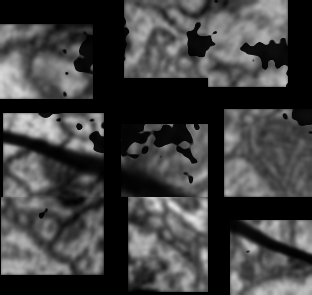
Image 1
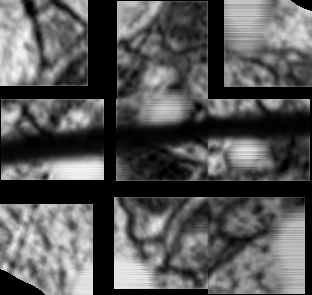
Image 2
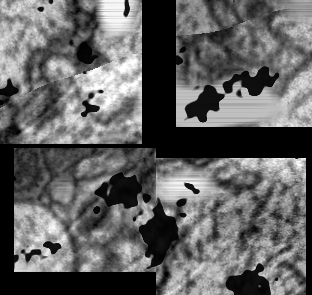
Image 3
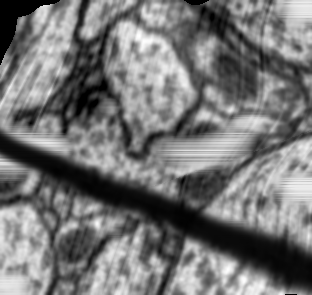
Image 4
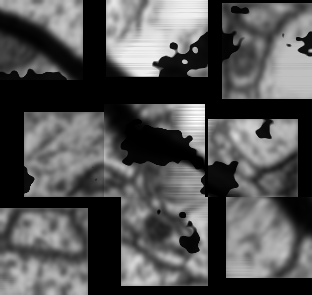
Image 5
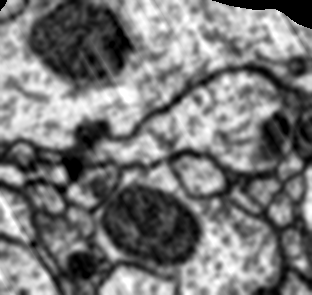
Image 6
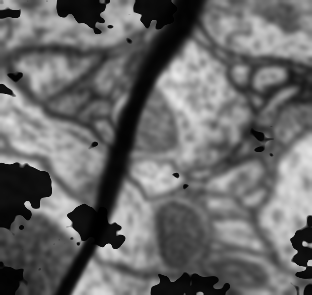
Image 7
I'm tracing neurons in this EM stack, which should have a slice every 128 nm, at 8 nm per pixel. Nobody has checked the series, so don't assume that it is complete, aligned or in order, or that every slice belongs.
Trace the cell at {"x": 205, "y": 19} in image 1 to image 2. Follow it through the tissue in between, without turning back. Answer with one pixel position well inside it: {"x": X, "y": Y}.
{"x": 54, "y": 27}

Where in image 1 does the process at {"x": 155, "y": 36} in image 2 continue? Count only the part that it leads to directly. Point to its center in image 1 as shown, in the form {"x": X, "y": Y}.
{"x": 215, "y": 79}

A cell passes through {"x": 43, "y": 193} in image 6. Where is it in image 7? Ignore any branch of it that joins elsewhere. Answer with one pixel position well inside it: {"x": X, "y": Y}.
{"x": 71, "y": 105}

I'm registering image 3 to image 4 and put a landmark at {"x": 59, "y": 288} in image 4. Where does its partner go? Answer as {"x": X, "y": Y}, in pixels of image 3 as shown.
{"x": 75, "y": 263}

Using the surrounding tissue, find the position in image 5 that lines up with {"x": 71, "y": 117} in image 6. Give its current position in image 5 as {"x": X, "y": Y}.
{"x": 89, "y": 127}

